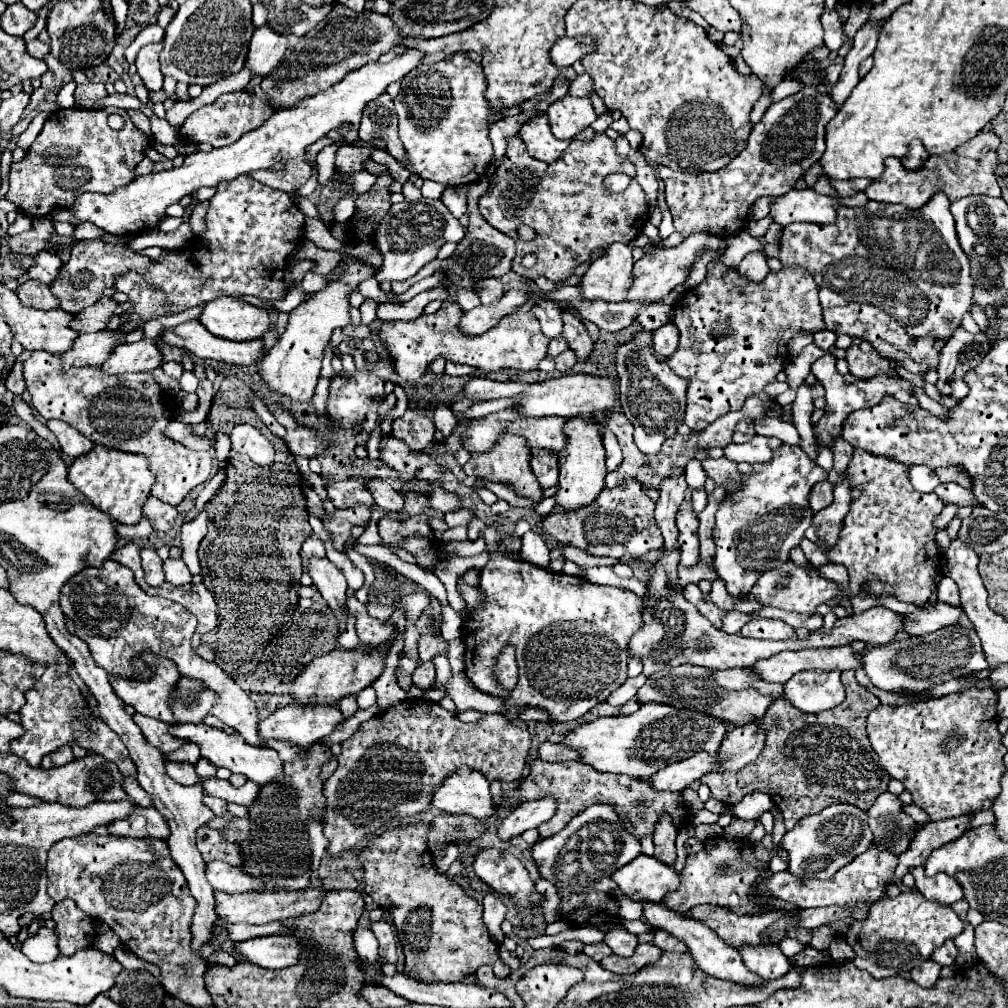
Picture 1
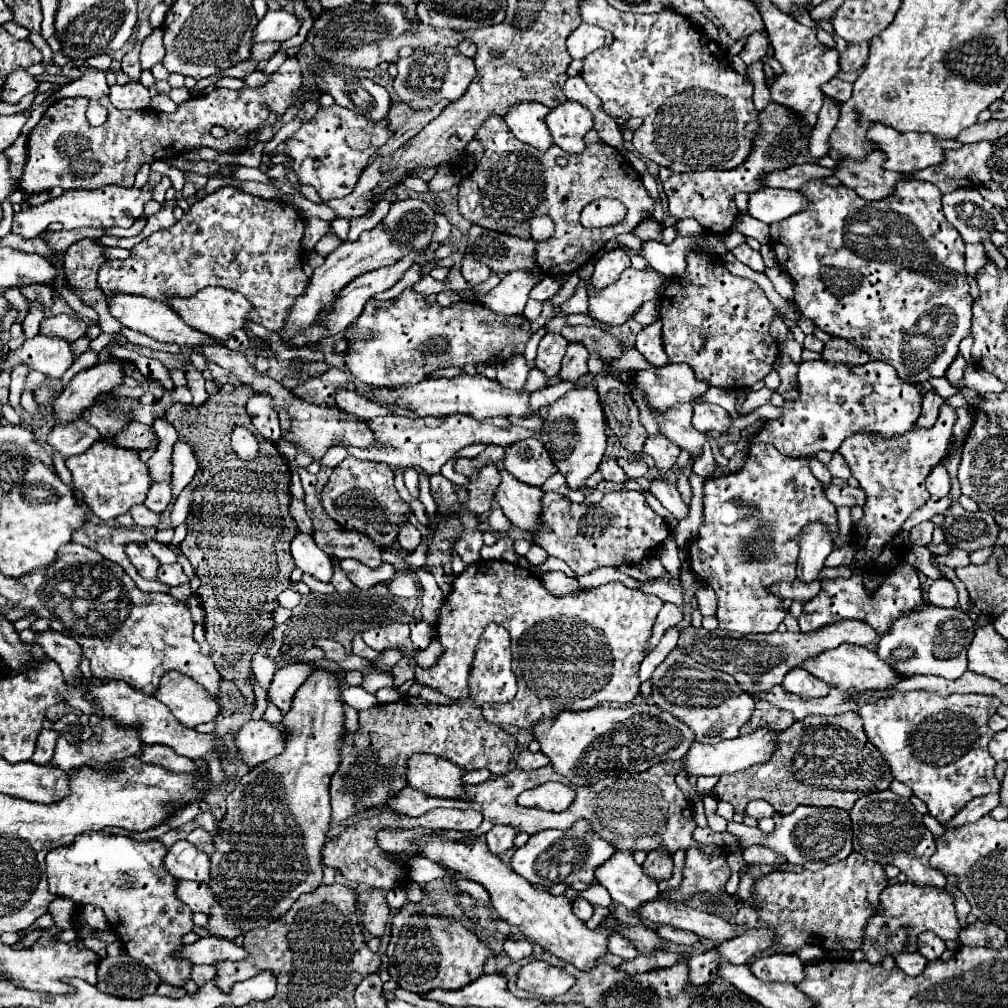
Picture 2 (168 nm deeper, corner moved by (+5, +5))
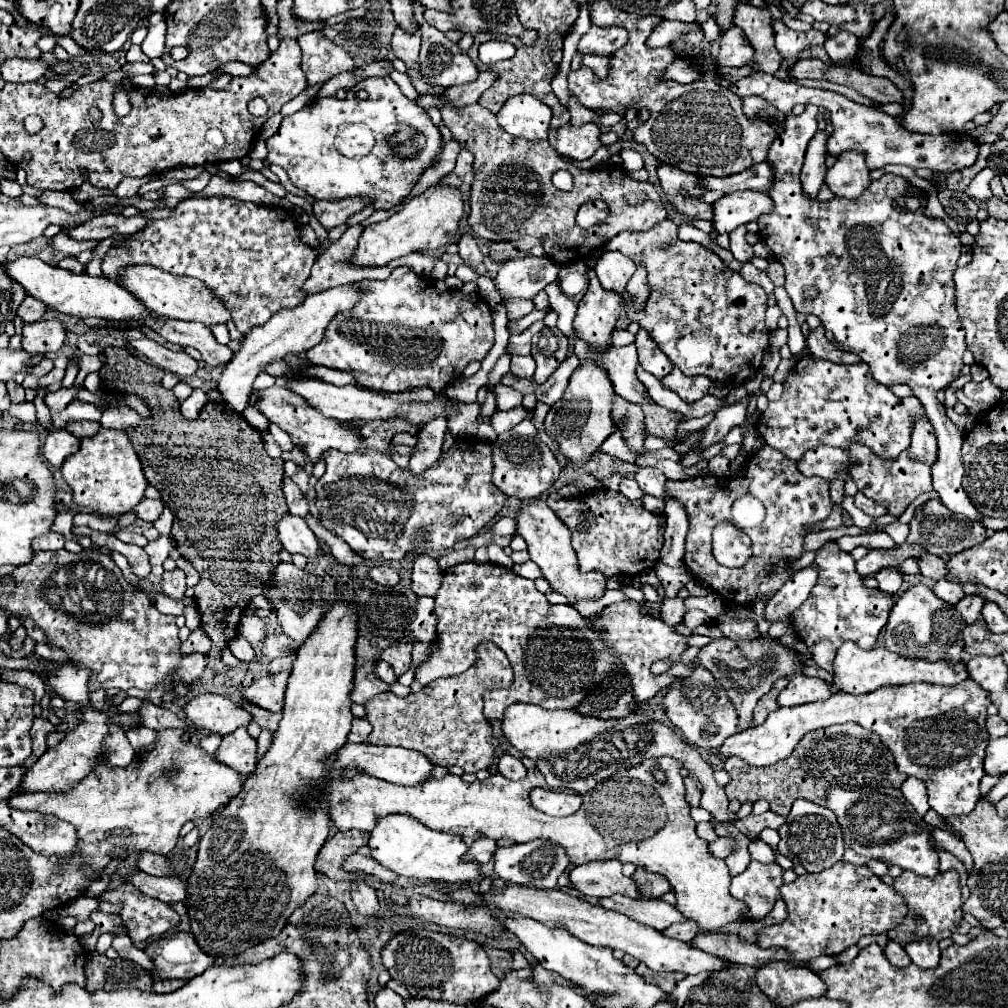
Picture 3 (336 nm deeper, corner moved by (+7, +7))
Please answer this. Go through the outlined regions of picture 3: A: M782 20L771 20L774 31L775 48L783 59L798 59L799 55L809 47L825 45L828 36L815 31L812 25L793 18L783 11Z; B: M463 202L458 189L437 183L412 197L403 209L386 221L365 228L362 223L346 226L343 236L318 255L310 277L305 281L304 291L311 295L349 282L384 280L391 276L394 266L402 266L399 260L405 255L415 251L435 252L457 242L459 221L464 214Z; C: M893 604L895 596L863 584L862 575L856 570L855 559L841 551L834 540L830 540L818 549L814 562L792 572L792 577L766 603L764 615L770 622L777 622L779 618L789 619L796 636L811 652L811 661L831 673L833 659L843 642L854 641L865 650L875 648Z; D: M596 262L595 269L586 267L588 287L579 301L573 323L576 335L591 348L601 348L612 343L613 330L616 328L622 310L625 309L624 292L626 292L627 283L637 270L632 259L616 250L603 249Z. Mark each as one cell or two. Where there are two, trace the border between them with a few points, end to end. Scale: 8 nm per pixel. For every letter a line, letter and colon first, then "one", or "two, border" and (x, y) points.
A: two, border (782, 21), (794, 30), (812, 29)
B: two, border (364, 228), (347, 260), (351, 265), (376, 267), (387, 265), (394, 260), (398, 261)
C: two, border (815, 562), (818, 568), (815, 583), (808, 596), (790, 613), (789, 618)
D: two, border (594, 269), (598, 282), (604, 288), (623, 294)

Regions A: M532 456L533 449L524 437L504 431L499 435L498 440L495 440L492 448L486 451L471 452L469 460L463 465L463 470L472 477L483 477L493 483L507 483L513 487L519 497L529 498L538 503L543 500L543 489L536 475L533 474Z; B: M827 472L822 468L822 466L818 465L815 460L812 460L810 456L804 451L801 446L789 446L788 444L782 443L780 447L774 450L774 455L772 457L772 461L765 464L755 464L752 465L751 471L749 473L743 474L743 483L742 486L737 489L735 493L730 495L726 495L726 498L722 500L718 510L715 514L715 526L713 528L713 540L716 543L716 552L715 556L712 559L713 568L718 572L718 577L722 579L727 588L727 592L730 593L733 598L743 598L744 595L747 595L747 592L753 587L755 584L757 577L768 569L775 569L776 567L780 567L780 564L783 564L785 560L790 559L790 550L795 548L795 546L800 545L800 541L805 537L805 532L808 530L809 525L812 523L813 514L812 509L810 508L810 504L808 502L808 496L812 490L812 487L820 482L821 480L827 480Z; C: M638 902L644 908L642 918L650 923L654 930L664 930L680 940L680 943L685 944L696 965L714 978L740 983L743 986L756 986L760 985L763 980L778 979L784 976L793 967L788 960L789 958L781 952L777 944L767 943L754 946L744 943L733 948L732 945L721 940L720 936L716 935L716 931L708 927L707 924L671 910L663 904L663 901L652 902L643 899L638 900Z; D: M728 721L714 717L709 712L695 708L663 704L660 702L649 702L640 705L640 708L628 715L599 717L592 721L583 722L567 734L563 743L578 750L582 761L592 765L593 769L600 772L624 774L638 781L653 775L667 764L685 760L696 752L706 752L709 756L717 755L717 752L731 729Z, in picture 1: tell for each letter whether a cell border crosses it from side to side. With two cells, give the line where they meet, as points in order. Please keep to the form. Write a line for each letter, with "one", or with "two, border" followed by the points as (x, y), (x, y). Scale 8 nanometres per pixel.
A: one
B: one
C: two, border (737, 948), (743, 963), (753, 973), (763, 979)
D: one

